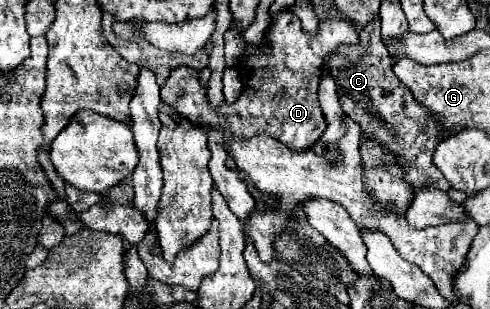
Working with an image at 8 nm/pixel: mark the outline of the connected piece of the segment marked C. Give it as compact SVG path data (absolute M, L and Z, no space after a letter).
M374 17L362 29L362 41L354 45L342 44L329 56L328 65L332 79L338 85L338 97L344 113L354 119L366 137L386 143L388 151L400 157L400 165L406 169L406 181L418 191L424 181L436 181L436 187L448 191L450 185L444 181L444 175L432 165L432 153L440 139L446 135L436 129L428 109L420 109L406 85L398 81L392 73L392 57L386 47L380 45L380 17Z

